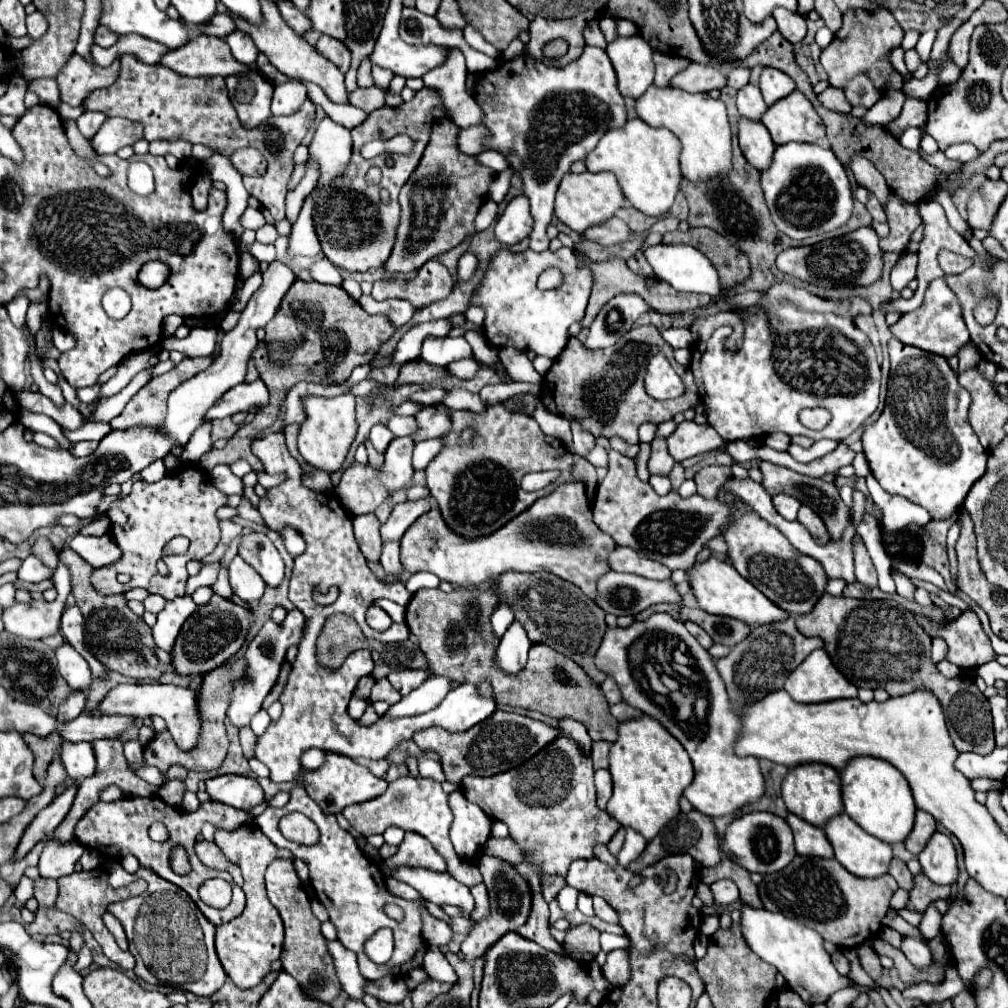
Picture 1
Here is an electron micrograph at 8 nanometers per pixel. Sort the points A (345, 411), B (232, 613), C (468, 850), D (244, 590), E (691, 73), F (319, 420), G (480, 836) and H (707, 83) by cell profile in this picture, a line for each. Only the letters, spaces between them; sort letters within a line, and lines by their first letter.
A F
B
C G
D
E H

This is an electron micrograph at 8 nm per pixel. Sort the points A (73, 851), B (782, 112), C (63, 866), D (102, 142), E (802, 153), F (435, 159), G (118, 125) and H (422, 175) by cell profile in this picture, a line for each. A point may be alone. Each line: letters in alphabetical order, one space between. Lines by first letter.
A C
B
D G
E
F H

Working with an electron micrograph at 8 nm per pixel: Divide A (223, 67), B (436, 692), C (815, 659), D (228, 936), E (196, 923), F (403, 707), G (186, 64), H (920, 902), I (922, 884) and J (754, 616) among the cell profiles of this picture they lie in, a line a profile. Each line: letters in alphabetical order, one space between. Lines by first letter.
A G
B F
C
D
E
H I
J

